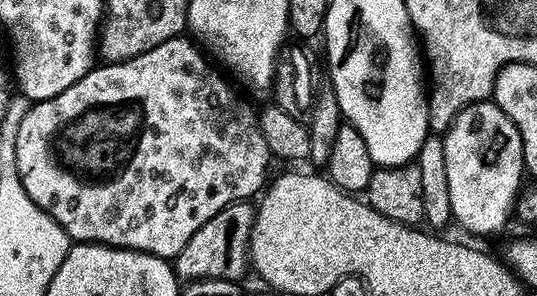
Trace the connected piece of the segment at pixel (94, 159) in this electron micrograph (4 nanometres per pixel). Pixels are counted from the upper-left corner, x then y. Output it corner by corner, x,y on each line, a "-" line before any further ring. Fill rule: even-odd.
179,35
170,42
162,42
162,46
154,46
154,50
146,50
146,54
138,54
129,60
101,63
101,68
93,67
80,81
74,82
57,97
33,103
22,118
17,134
16,172
28,197
43,212
49,212
56,219
69,241
131,248
134,252
175,258
198,226
210,222
210,218
214,218
214,214
218,214
227,204
247,201
252,198
248,196
255,197
265,187
264,175
268,172
270,153
257,113
252,113
251,106
240,101
239,94
232,92
231,86
214,69
204,65
205,53
191,39
184,39
183,35

